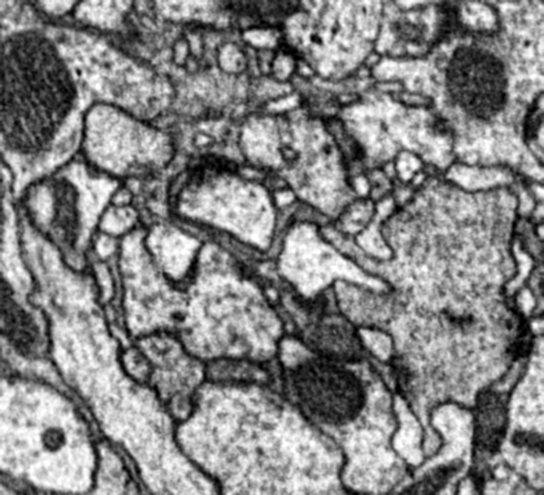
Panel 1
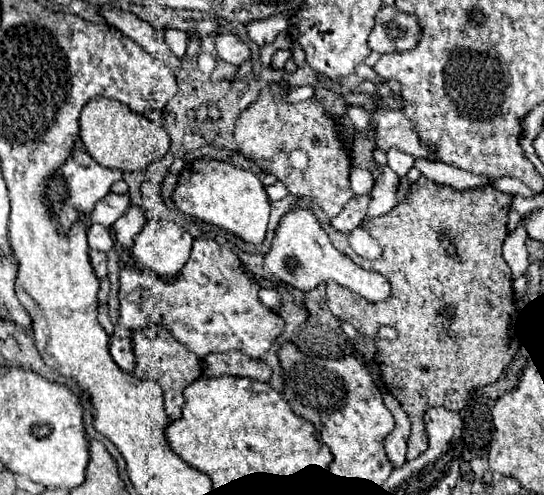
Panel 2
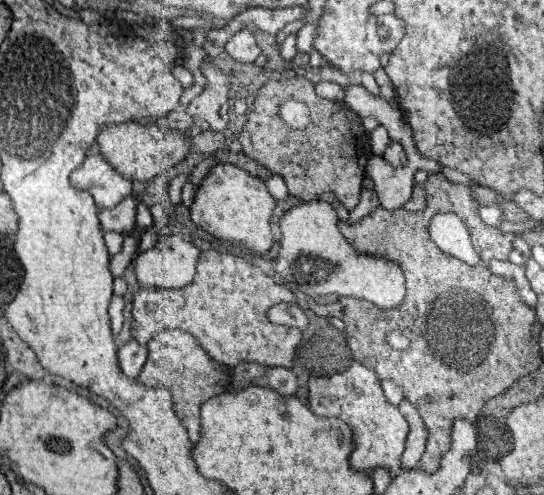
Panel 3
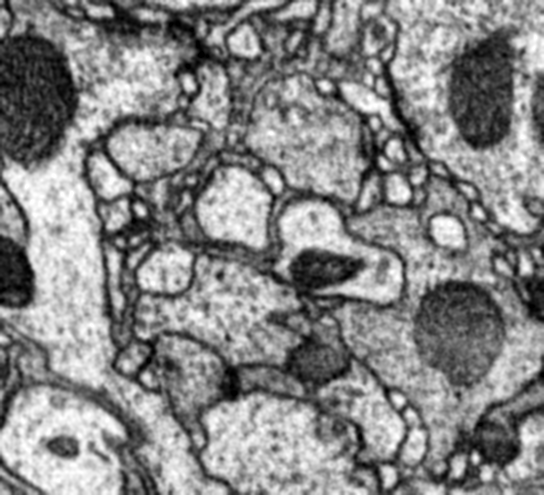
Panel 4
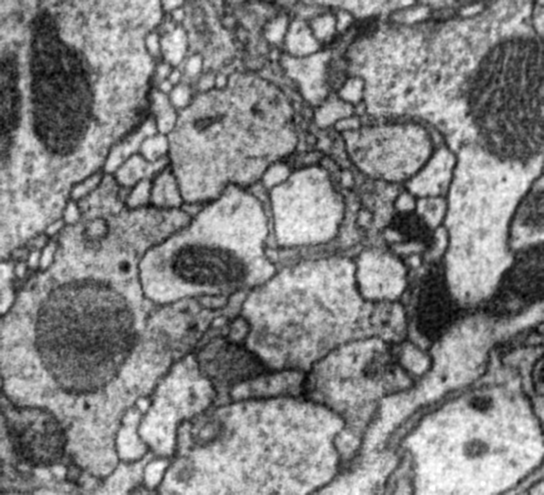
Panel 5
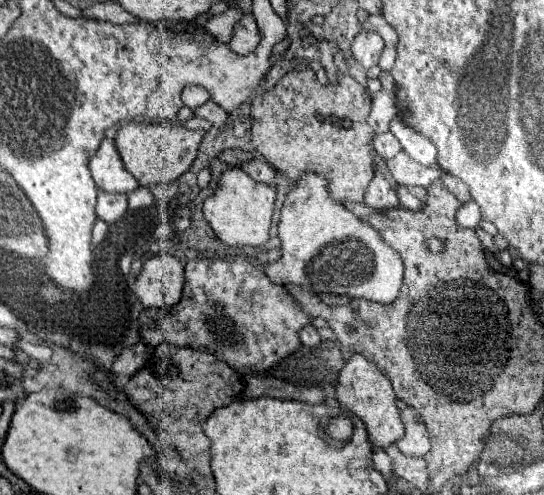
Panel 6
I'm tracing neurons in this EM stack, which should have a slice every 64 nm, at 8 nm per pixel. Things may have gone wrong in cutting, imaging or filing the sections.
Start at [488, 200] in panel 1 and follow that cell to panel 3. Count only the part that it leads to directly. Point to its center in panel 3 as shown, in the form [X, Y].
[471, 337]

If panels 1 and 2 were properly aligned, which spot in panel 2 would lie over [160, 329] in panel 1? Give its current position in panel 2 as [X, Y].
[150, 321]

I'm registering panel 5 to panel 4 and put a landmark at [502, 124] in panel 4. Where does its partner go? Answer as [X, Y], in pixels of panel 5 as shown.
[41, 124]

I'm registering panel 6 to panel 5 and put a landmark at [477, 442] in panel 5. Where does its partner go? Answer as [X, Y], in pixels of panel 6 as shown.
[66, 442]

